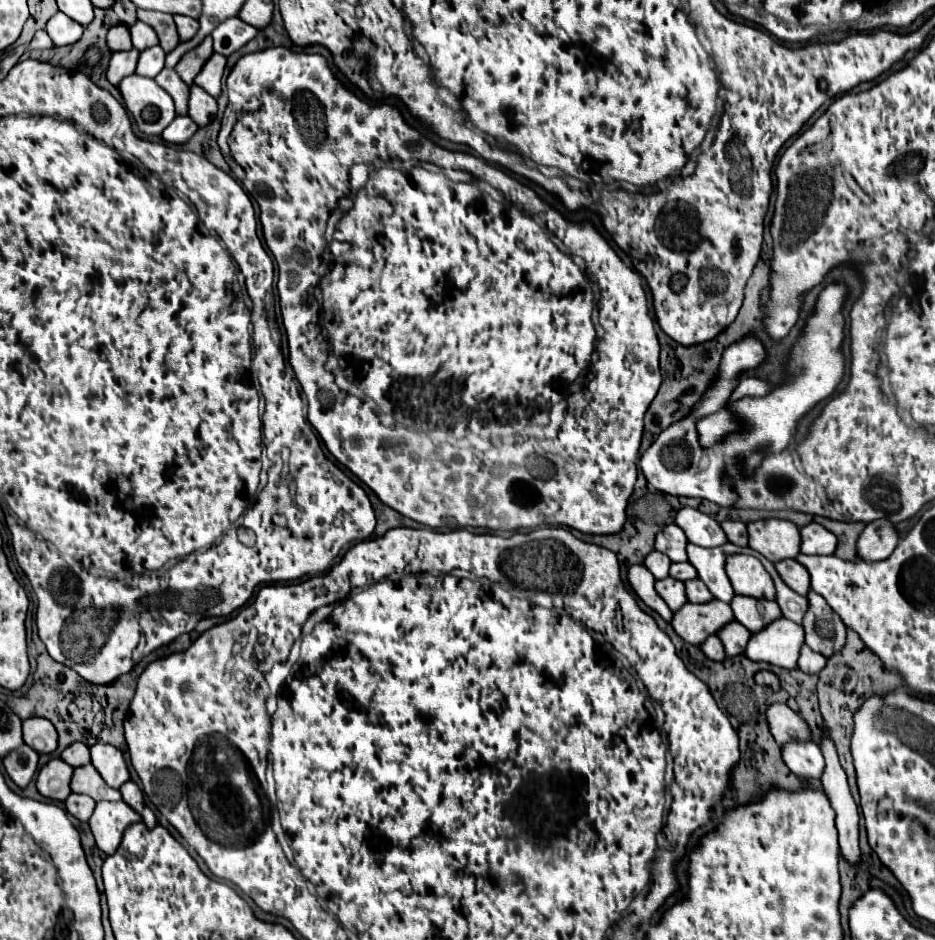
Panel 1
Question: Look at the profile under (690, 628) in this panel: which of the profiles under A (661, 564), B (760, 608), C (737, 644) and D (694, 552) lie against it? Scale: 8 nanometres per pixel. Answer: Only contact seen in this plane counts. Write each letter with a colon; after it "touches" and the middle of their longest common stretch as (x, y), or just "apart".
A: apart
B: touches (732, 611)
C: touches (725, 626)
D: touches (721, 600)

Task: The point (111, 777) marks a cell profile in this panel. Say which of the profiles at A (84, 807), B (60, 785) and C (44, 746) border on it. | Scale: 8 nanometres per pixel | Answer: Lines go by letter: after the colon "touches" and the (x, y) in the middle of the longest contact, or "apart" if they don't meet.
A: apart
B: apart
C: apart

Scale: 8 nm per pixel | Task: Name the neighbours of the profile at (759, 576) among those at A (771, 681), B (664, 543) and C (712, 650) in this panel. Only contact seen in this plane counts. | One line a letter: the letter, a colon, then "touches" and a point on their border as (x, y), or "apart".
A: apart
B: apart
C: apart

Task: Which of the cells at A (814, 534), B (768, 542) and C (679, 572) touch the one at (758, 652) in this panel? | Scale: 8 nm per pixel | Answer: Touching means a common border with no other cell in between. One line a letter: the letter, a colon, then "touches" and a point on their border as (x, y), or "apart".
A: apart
B: apart
C: apart

